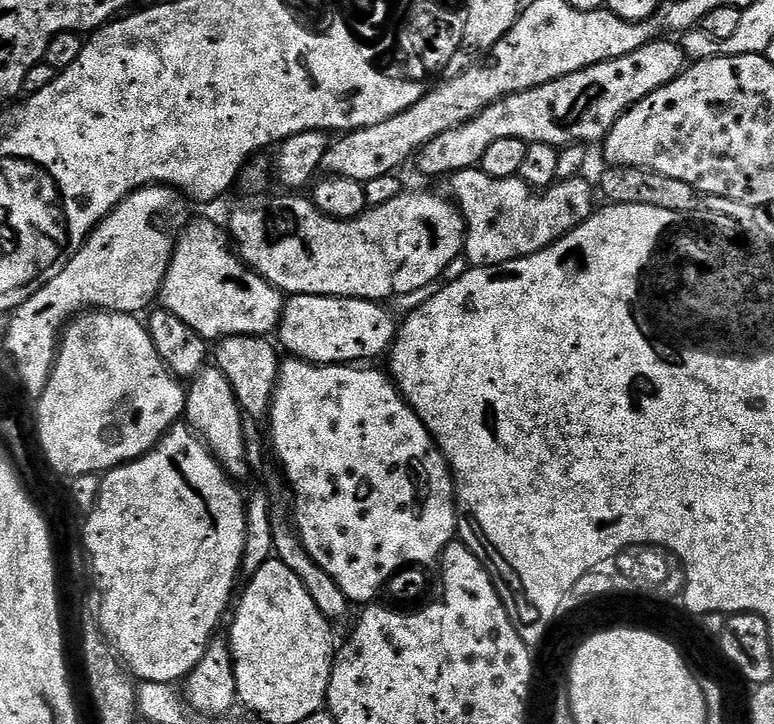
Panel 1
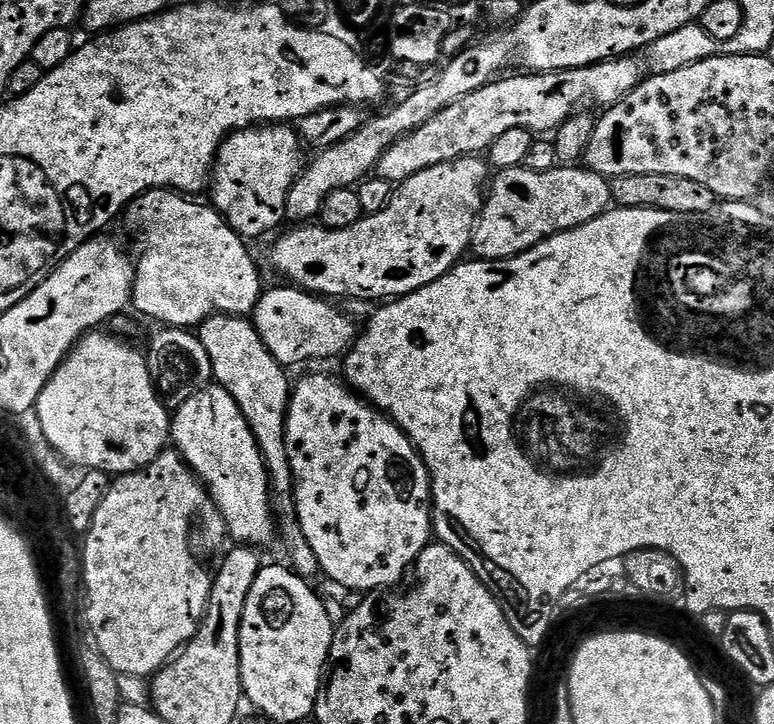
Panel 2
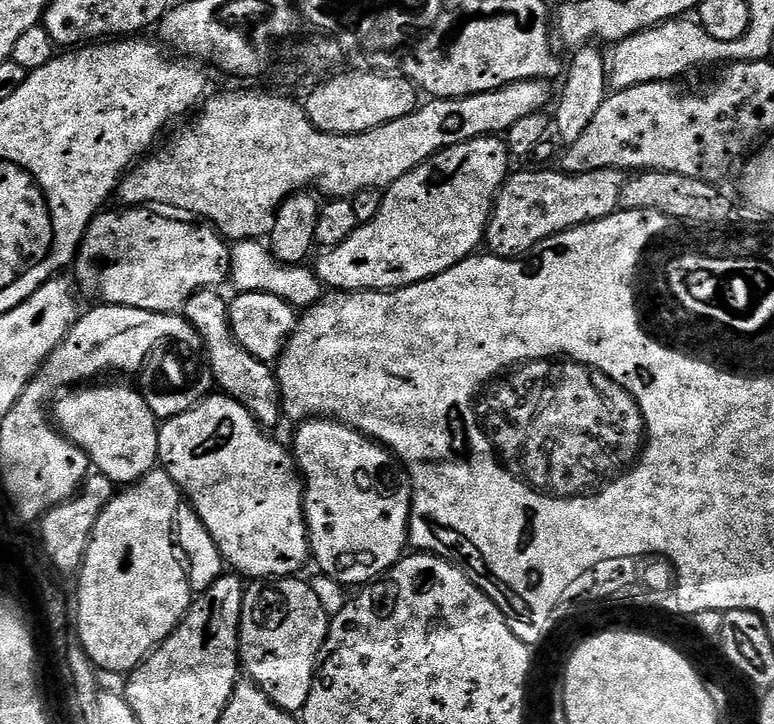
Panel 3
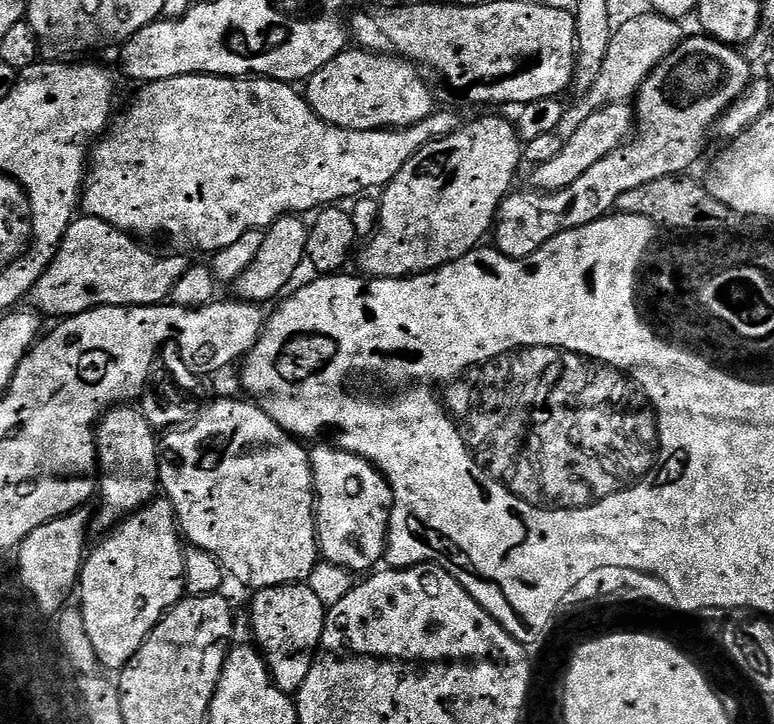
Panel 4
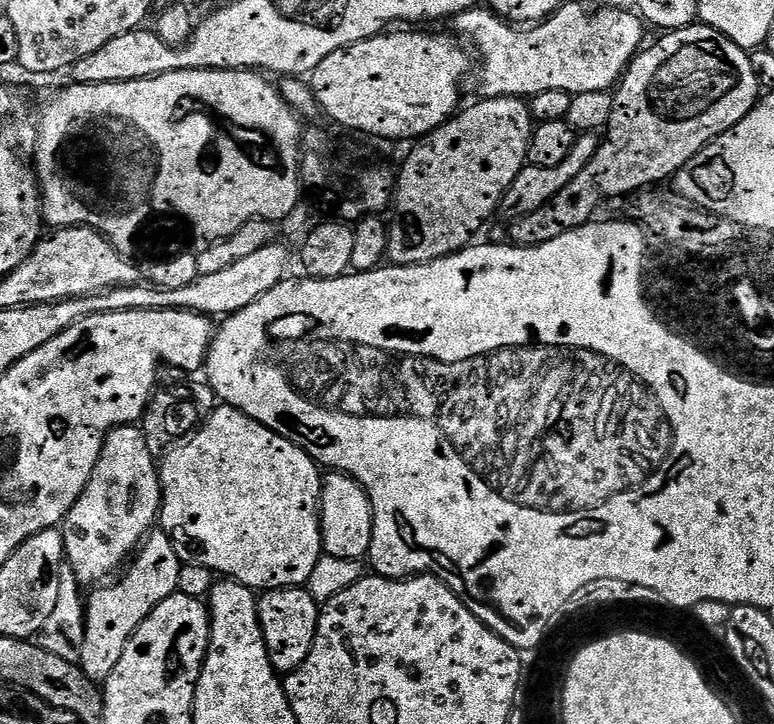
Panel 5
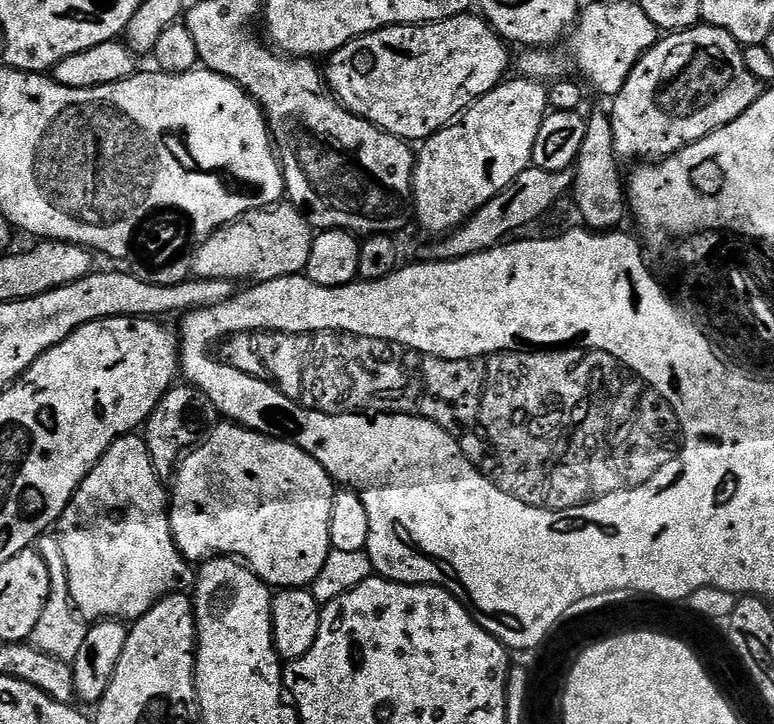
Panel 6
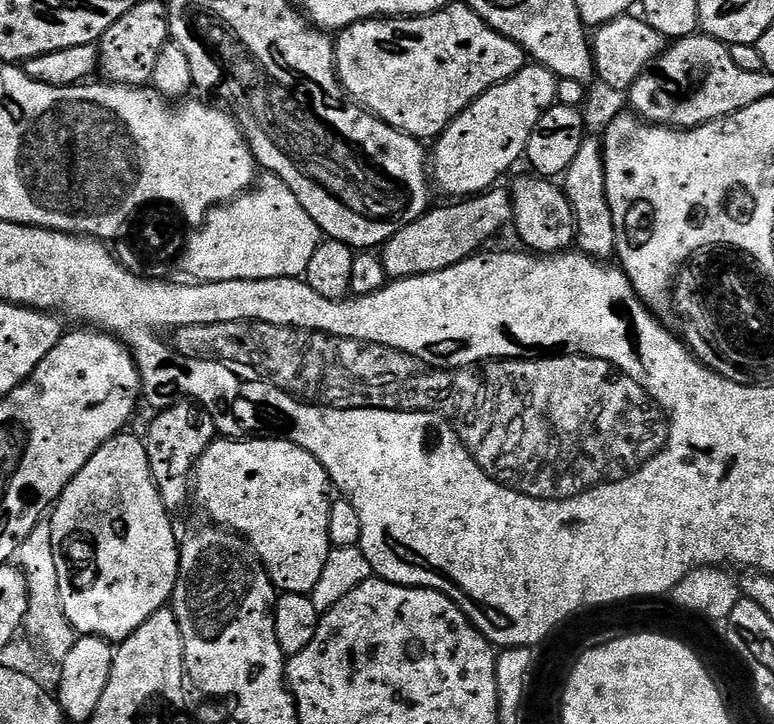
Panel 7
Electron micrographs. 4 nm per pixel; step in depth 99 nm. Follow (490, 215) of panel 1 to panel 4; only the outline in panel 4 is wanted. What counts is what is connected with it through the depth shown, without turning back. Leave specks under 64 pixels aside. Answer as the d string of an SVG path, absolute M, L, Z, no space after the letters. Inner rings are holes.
M707 34L699 35L689 35L642 82L634 97L634 135L624 147L606 154L602 162L594 162L578 182L570 182L562 190L513 190L505 196L496 211L496 251L515 260L530 258L550 238L609 215L626 190L689 171L688 167L704 152L708 131L717 127L720 117L740 99L754 79L743 51Z

